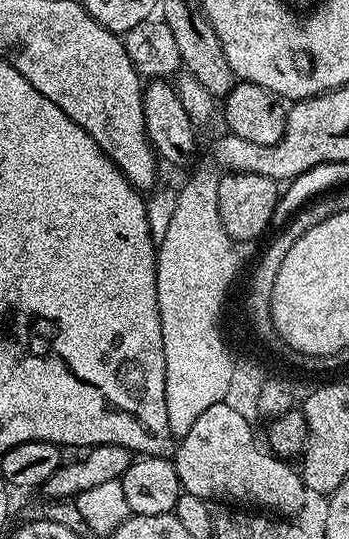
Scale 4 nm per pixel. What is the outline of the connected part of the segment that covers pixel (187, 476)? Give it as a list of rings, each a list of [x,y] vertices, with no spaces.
[[[227,401],[211,405],[180,438],[173,460],[182,490],[211,503],[235,501],[234,504],[257,505],[259,509],[271,507],[278,514],[293,517],[309,497],[300,472],[286,460],[263,449],[262,452],[246,417],[230,405]]]

